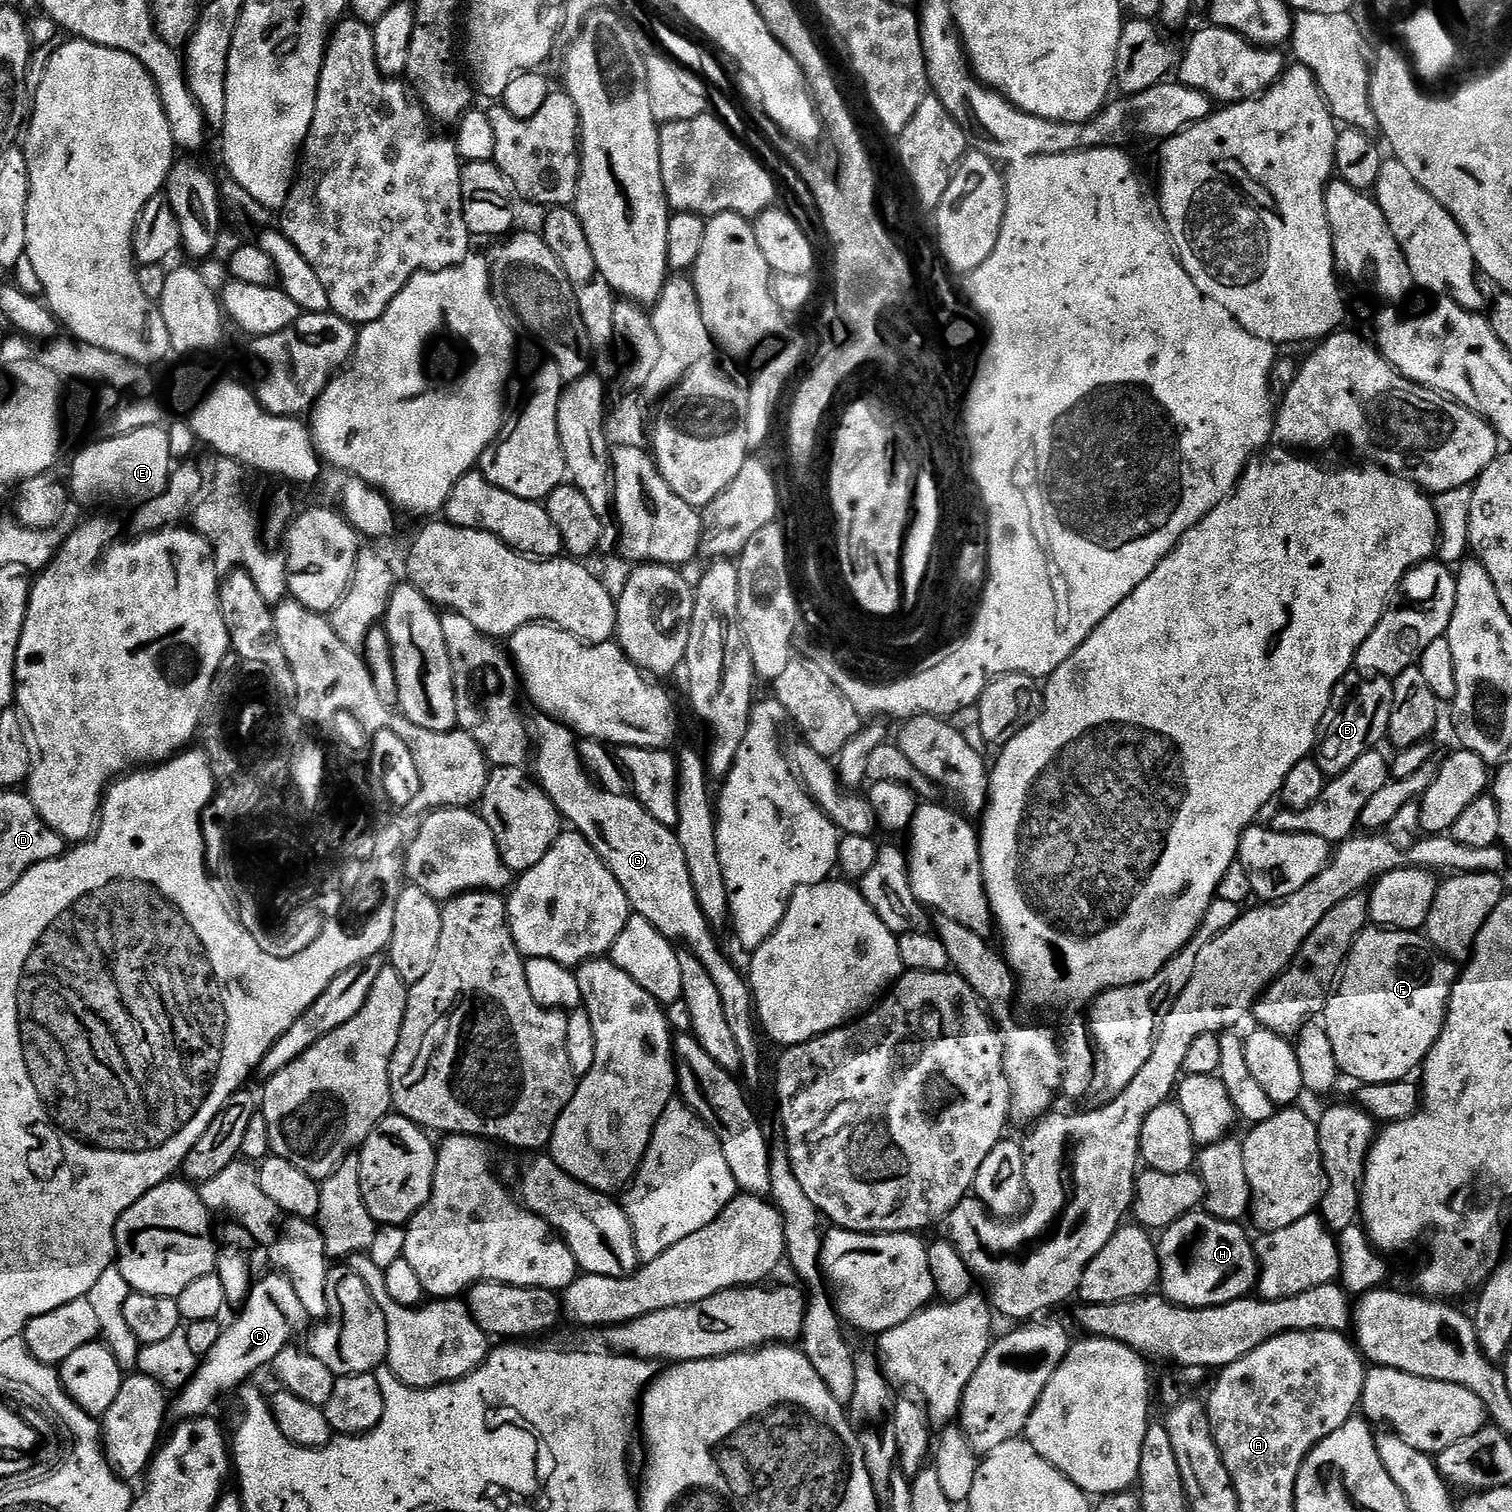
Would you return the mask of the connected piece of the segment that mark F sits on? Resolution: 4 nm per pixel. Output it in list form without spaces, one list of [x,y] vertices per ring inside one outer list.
[[[1369,926],[1360,933],[1352,944],[1352,949],[1348,952],[1348,959],[1342,969],[1342,975],[1335,985],[1334,991],[1329,995],[1328,1004],[1322,1013],[1322,1019],[1326,1030],[1330,1034],[1330,1042],[1334,1046],[1334,1058],[1338,1058],[1338,1066],[1345,1077],[1352,1080],[1360,1080],[1361,1085],[1365,1084],[1389,1084],[1399,1080],[1409,1079],[1412,1071],[1419,1069],[1428,1051],[1434,1046],[1434,1042],[1440,1037],[1440,1032],[1444,1029],[1444,1019],[1448,1013],[1448,999],[1452,993],[1453,986],[1456,985],[1458,968],[1453,961],[1443,957],[1419,931],[1402,932],[1399,928],[1382,928],[1379,926]]]

